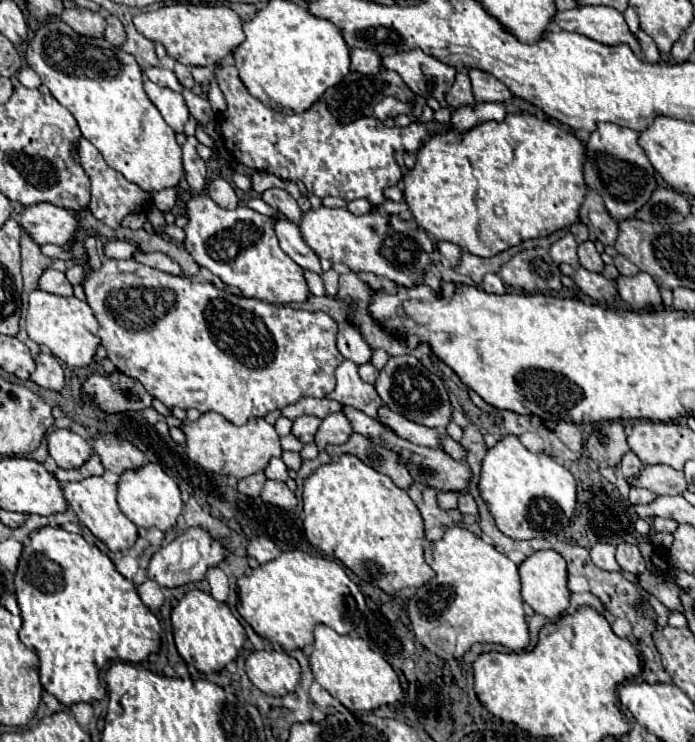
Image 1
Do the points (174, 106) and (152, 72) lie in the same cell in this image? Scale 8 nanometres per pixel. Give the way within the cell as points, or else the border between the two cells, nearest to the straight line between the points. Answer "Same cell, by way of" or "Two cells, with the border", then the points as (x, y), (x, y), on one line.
Two cells, with the border (145, 79), (149, 79), (149, 81), (152, 81), (153, 83), (160, 85), (161, 87), (169, 87), (169, 89), (172, 89), (173, 91), (181, 92)

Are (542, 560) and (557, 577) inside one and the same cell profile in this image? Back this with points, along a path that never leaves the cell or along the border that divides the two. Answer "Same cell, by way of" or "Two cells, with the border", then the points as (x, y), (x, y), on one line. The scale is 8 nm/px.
Same cell, by way of (545, 573)

